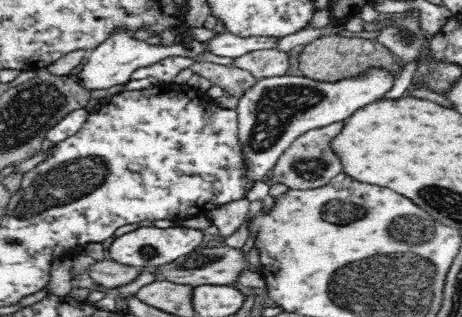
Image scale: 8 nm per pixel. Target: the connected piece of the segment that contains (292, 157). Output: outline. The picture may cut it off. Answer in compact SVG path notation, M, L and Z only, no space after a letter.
M345 121L331 123L319 128L310 129L297 137L280 154L276 165L269 175L273 181L291 189L316 189L327 185L336 175L342 173L342 163L334 156L329 141L342 129Z

